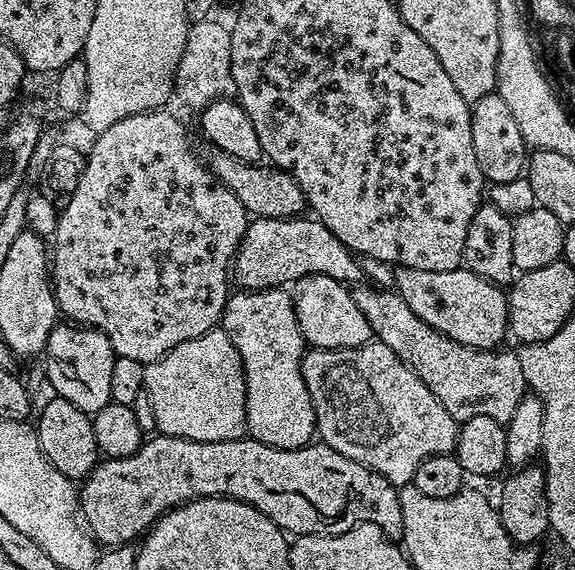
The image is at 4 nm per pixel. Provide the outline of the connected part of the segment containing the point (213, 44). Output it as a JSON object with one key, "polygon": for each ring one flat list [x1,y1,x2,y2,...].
{"polygon":[[210,17,188,26,185,48,175,72,174,94,194,111,201,111,217,98,234,98,236,93,236,84,232,79,231,30,226,24,215,20,216,18]]}

